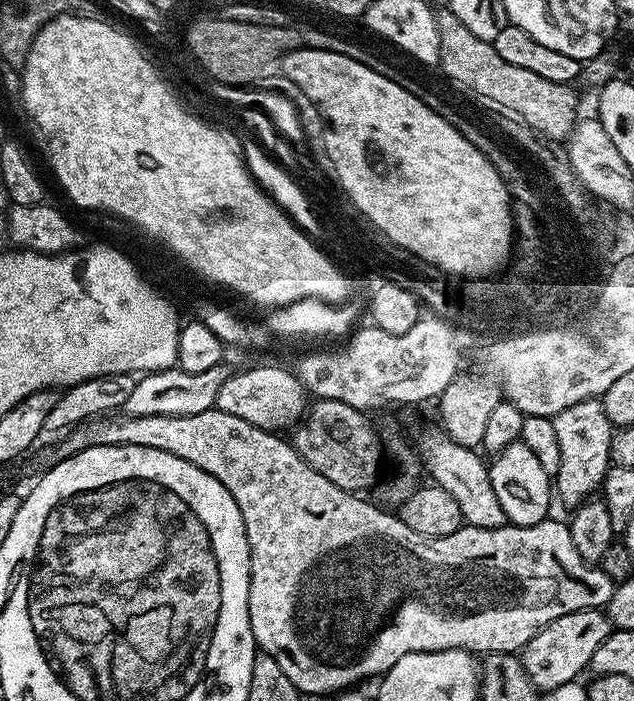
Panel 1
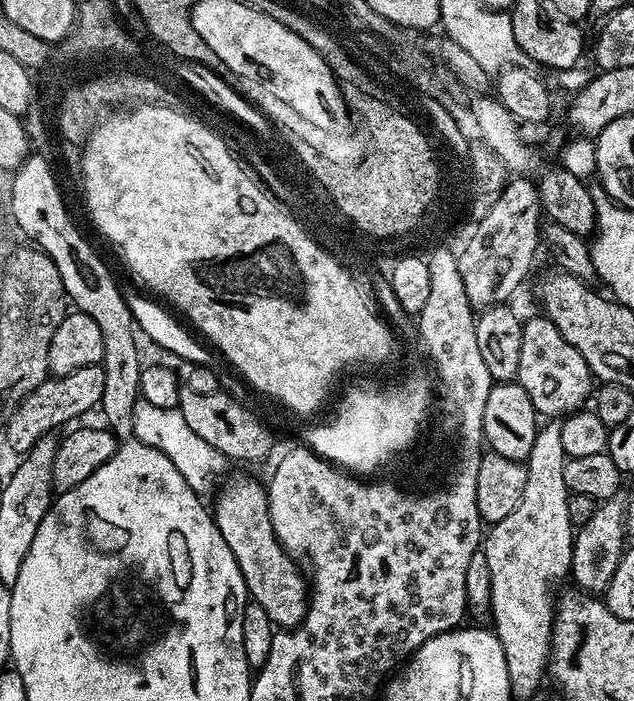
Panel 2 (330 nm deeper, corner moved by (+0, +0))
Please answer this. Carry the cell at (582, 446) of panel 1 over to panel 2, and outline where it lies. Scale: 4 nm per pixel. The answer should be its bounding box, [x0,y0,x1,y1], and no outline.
[516,314,594,418]

